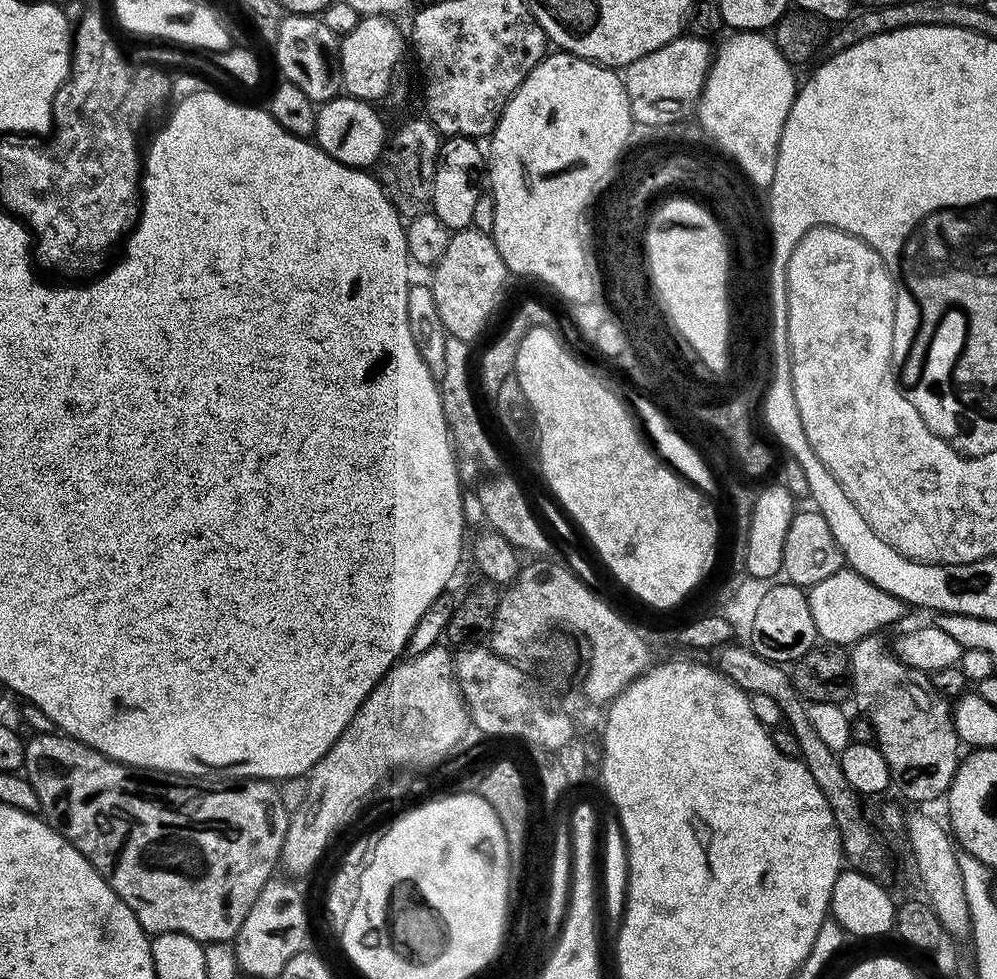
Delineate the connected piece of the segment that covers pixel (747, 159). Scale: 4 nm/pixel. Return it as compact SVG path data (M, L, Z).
M736 30L715 49L708 77L700 92L699 126L707 125L760 184L772 177L777 136L786 126L790 100L798 93L793 65L776 48L776 41L763 31Z

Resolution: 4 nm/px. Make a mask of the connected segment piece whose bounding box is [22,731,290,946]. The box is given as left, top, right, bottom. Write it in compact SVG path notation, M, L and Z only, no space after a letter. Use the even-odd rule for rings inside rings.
M59 731L54 733L32 734L27 737L24 746L23 775L27 776L30 786L38 793L40 812L65 840L69 840L80 853L87 858L90 866L114 890L114 894L134 914L134 918L143 926L145 933L177 932L199 940L205 946L220 944L223 940L235 941L242 922L246 922L246 914L250 914L250 906L258 898L262 886L273 879L272 872L281 863L282 846L286 842L286 830L290 808L284 805L275 783L270 780L241 780L239 782L217 782L212 778L195 776L176 776L173 772L153 772L150 768L131 768L106 754L94 750L89 744L65 736Z

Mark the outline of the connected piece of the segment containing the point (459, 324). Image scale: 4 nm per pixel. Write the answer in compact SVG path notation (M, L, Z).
M478 228L459 229L448 240L446 253L433 267L434 276L430 279L435 304L440 320L447 330L448 336L462 338L463 341L473 343L474 338L485 328L494 312L502 302L510 273L505 265L502 254L499 254L497 244L487 232L480 232Z

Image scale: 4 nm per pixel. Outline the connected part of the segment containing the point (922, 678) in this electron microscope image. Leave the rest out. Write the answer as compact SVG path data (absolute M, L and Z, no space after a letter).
M879 635L868 636L865 640L860 640L857 644L851 645L850 648L850 675L852 677L852 690L851 695L856 696L856 712L859 715L864 716L870 722L870 726L874 730L876 739L874 741L877 748L882 750L882 758L886 758L886 766L890 766L890 774L892 775L892 784L894 788L897 788L902 795L908 800L913 800L916 806L926 806L922 804L928 804L931 800L936 800L945 795L948 789L952 786L952 779L956 777L956 771L960 768L960 762L962 759L962 745L958 734L954 730L954 722L952 721L952 710L949 701L945 697L941 696L935 688L932 687L929 677L923 672L919 672L916 668L911 668L909 664L904 664L898 657L895 656L893 649L888 648L880 641Z

